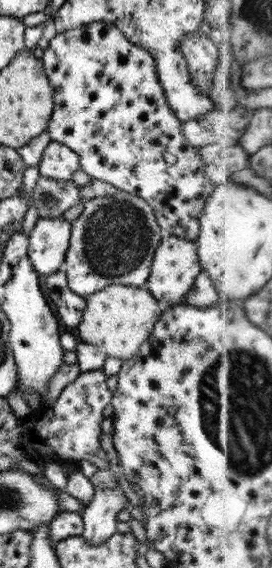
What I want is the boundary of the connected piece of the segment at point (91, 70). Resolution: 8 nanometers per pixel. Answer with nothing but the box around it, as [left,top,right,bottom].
[41,22,215,242]

